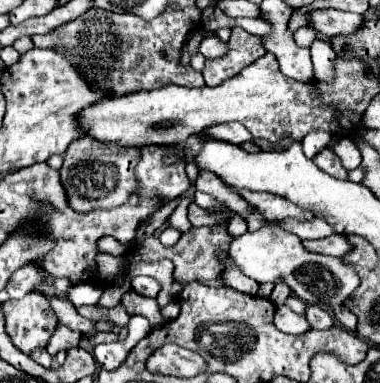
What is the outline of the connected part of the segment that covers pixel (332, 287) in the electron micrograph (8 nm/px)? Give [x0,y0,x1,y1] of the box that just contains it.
[230,225,360,311]

